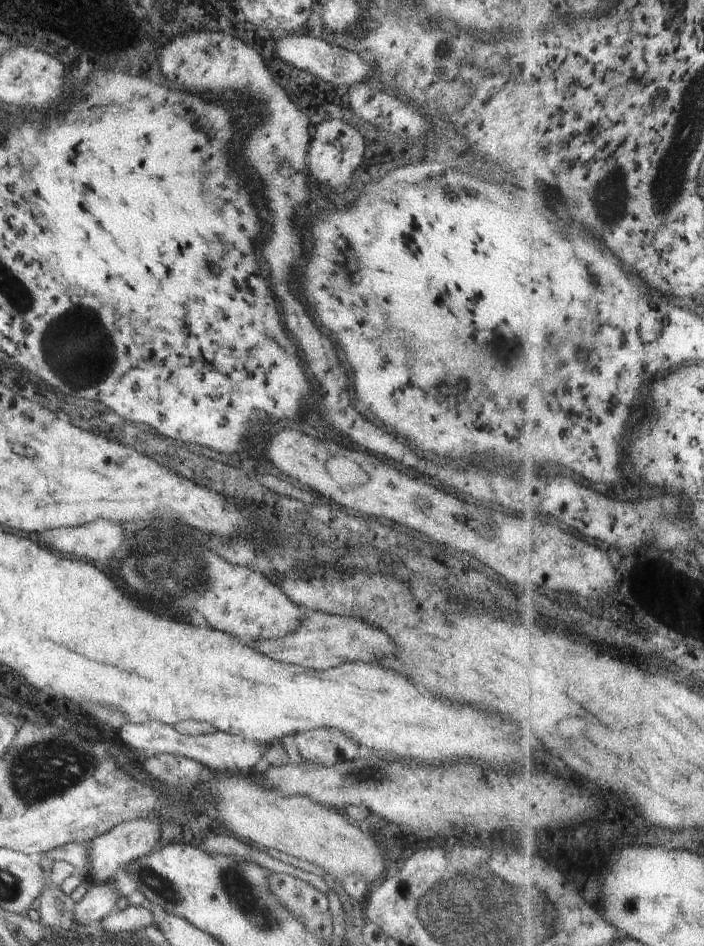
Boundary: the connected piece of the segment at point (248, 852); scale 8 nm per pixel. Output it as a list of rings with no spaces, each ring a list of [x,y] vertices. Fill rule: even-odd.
[[[214,834],[210,835],[200,846],[201,850],[212,855],[234,855],[249,861],[254,861],[264,868],[268,868],[274,874],[288,874],[294,878],[300,878],[304,882],[308,882],[317,890],[326,894],[328,886],[323,876],[316,876],[310,872],[288,865],[278,859],[272,858],[266,851],[260,852],[249,842],[242,841],[236,837],[222,836]]]

